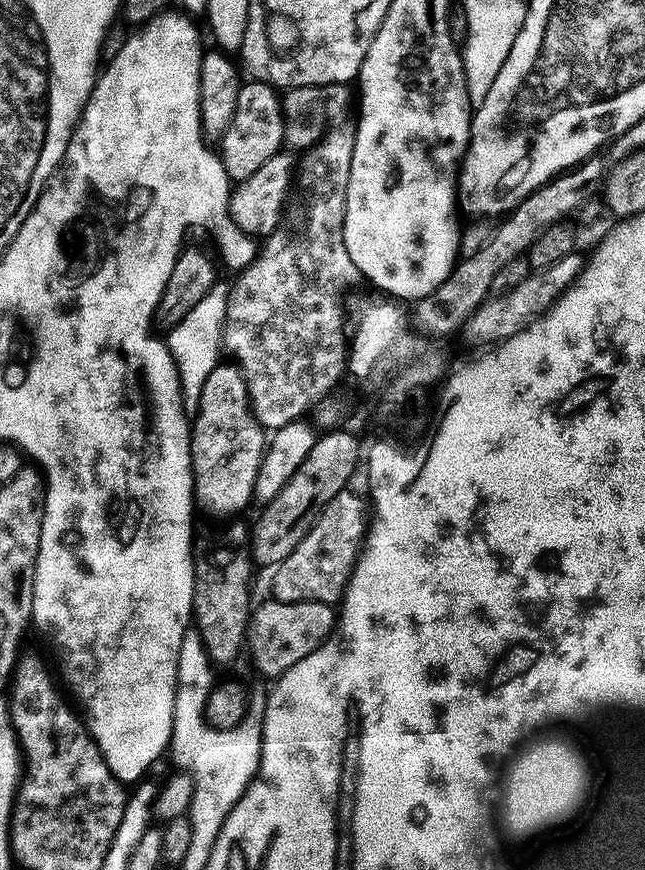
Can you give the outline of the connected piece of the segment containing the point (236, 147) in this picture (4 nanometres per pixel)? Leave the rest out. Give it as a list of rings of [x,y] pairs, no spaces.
[[[255,78],[241,83],[238,90],[238,106],[224,137],[218,141],[218,155],[224,163],[229,181],[239,182],[250,178],[262,162],[281,151],[284,142],[284,119],[280,114],[280,96],[277,89]]]

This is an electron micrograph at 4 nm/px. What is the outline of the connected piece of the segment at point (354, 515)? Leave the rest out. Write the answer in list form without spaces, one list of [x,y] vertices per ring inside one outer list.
[[[352,490],[339,492],[334,498],[330,498],[328,505],[322,509],[312,529],[290,550],[287,558],[281,564],[275,565],[272,576],[271,595],[282,602],[322,602],[323,604],[339,605],[344,587],[356,564],[356,557],[360,555],[362,541],[366,535],[366,504],[352,493]]]

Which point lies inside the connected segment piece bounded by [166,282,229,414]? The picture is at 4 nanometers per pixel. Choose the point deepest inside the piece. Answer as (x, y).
(195, 344)

